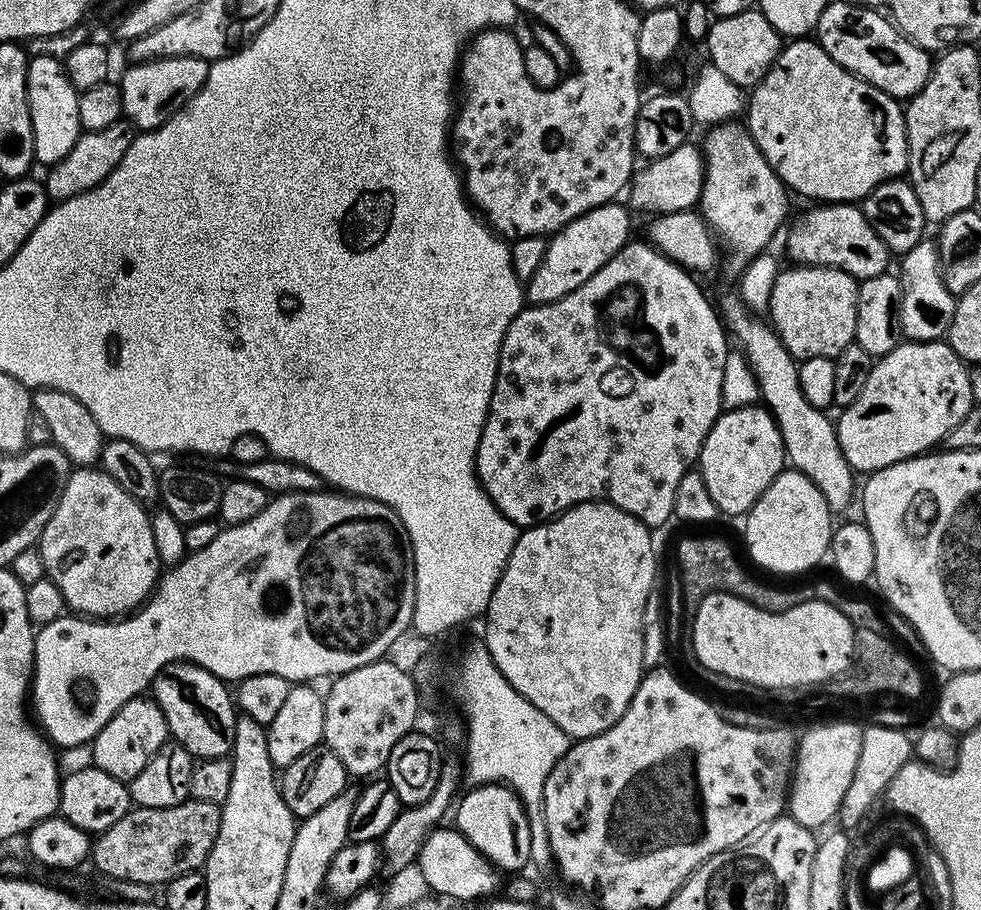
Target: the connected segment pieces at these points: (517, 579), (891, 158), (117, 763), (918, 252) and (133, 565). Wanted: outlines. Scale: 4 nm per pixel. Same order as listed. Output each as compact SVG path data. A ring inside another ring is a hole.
M593 502L591 504L576 504L567 508L559 516L552 517L546 524L535 524L533 528L525 528L516 537L516 545L506 562L506 570L502 570L502 578L498 586L494 586L494 594L490 594L488 610L482 617L484 623L484 636L482 643L488 647L490 658L494 658L494 666L502 670L506 682L522 694L554 726L558 726L573 741L585 740L591 736L602 734L614 722L626 714L630 702L640 685L640 678L646 671L644 663L644 611L646 610L646 598L654 590L652 584L656 580L656 552L652 549L653 533L641 520L635 520L630 514L626 514L620 508L607 502Z
M796 38L791 42L785 43L780 50L779 58L774 62L774 66L760 79L759 84L751 89L750 95L746 100L746 127L748 133L754 138L758 150L770 162L774 174L783 182L785 188L796 192L808 202L831 202L833 204L843 204L845 202L860 202L868 196L878 185L887 180L894 180L903 177L908 170L908 131L904 125L904 108L901 101L894 96L888 96L881 88L874 87L870 82L866 82L856 73L846 70L826 50L821 44L812 38Z
M137 698L126 702L126 706L122 706L118 714L114 714L114 718L110 718L110 722L106 722L106 726L102 726L99 734L92 739L91 763L114 778L130 782L168 739L168 723L156 701Z
M935 239L919 240L909 252L903 253L898 269L900 277L900 330L909 341L944 340L954 318L957 297L946 286L940 270L940 250Z
M80 466L68 475L66 490L62 490L58 506L54 510L54 514L50 514L50 522L46 522L46 526L42 530L38 547L42 554L42 562L44 563L44 571L47 579L52 580L54 586L58 586L58 590L62 590L62 598L65 605L73 613L85 618L120 618L125 614L131 614L137 611L140 605L152 595L162 575L162 565L158 558L158 550L154 550L152 521L149 513L146 511L145 505L139 504L130 494L126 494L126 490L122 490L122 486L118 486L114 482L114 478L110 478L107 472L96 466Z

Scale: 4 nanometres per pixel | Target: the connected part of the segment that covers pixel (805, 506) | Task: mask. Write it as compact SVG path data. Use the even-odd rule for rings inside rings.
M800 471L779 472L742 523L749 558L768 572L804 572L829 555L834 513L818 486Z

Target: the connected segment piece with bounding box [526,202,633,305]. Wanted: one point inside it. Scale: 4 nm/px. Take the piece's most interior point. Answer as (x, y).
(575, 253)

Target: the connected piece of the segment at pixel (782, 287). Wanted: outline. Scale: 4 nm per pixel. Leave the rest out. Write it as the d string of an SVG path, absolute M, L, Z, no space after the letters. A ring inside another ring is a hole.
M788 266L785 270L777 271L776 281L774 282L774 290L770 294L770 302L768 303L767 315L772 315L770 324L775 329L775 333L780 337L786 350L792 355L797 362L809 360L810 358L822 358L823 356L837 357L842 350L846 350L846 346L850 346L856 339L856 307L858 306L858 282L850 274L846 274L837 268L813 268L811 266Z

